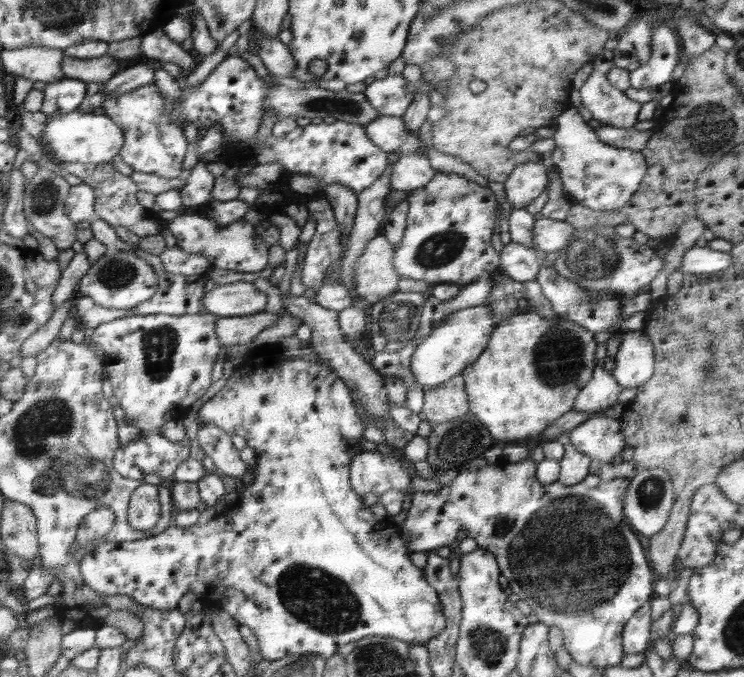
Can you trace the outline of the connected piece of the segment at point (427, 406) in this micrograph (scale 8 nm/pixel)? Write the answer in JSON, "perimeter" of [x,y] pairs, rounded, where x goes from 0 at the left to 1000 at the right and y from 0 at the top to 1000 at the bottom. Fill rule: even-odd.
{"perimeter":[[[617,554],[583,575],[570,575],[569,606],[565,613],[581,628],[618,617],[630,609],[625,561]]]}

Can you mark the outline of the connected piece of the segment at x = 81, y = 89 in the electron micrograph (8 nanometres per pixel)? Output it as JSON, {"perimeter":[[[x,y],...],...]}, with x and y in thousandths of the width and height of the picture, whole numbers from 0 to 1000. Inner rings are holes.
{"perimeter":[[[87,114],[78,121],[63,124],[59,133],[62,151],[55,164],[66,173],[73,173],[105,162],[108,151],[116,142],[116,123],[116,120]]]}

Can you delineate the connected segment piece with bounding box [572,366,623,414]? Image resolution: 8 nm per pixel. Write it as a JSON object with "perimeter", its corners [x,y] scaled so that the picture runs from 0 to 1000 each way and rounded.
{"perimeter":[[[804,541],[798,548],[796,560],[782,573],[776,589],[772,589],[769,606],[777,609],[809,609],[812,603],[820,603],[824,597],[831,595],[831,585],[837,578],[819,552],[815,544]]]}

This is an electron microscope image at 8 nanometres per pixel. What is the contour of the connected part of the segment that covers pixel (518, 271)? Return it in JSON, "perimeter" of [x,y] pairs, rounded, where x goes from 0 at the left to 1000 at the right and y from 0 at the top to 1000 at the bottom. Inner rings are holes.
{"perimeter":[[[687,357],[676,362],[675,397],[691,415],[714,415],[726,405],[723,372],[704,360]]]}

